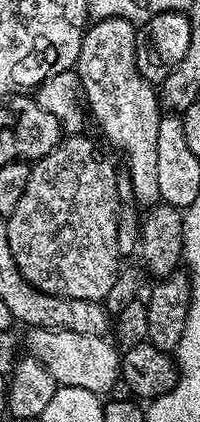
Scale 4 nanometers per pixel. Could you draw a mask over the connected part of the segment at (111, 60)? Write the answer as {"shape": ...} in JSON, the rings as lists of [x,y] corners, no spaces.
{"shape":[[[105,18],[95,20],[83,33],[81,54],[77,71],[85,104],[91,107],[97,123],[103,127],[107,140],[111,144],[120,144],[127,155],[126,173],[131,175],[133,194],[139,206],[154,206],[160,203],[157,190],[157,126],[161,115],[161,105],[156,85],[141,78],[141,70],[137,70],[137,46],[135,45],[136,25],[125,18]]]}

